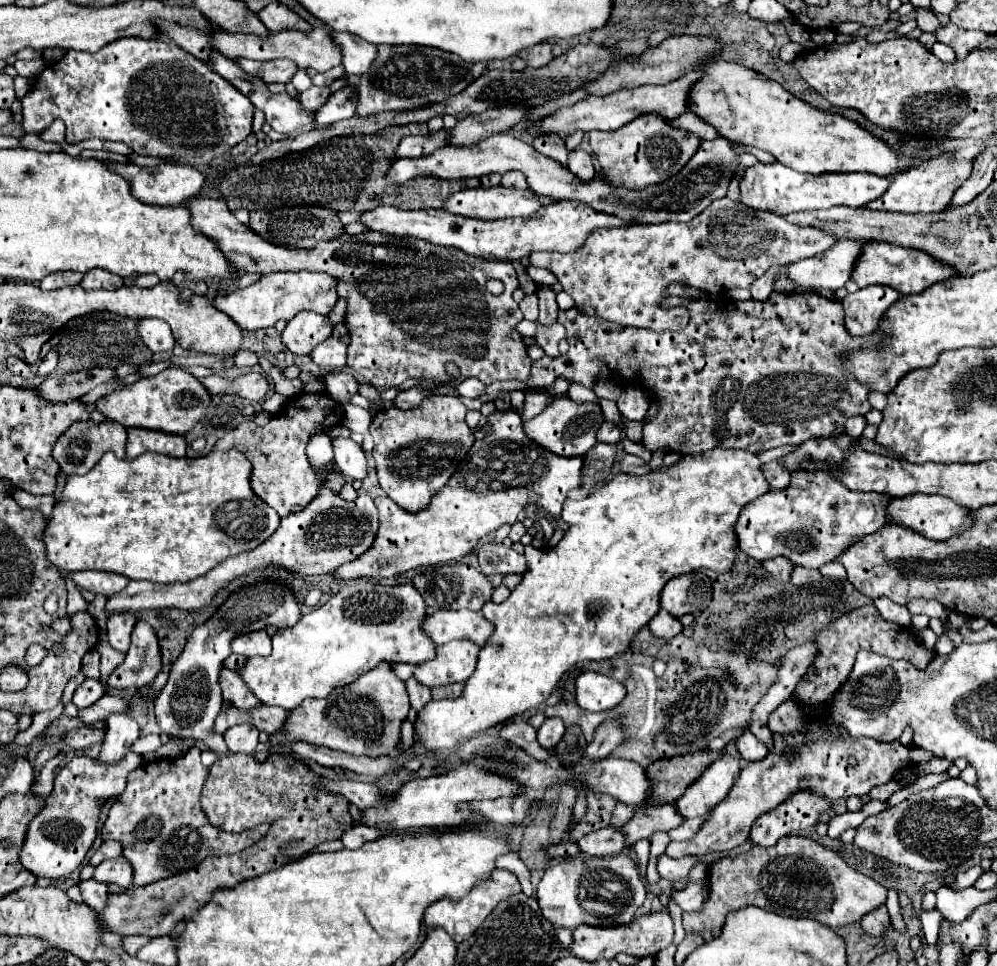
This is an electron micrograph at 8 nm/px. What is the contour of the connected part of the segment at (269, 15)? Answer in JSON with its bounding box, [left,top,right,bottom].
[257,1,313,33]

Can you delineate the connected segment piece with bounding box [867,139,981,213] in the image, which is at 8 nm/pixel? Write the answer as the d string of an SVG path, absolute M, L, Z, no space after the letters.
M965 139L965 141L961 141L961 145L963 147L955 149L955 153L943 153L935 159L921 161L919 167L911 167L911 169L895 175L887 193L883 193L883 197L871 201L871 205L867 205L867 207L883 209L883 211L899 211L899 213L933 213L933 211L947 209L955 189L971 175L973 161L981 153L981 141L977 141L977 139Z

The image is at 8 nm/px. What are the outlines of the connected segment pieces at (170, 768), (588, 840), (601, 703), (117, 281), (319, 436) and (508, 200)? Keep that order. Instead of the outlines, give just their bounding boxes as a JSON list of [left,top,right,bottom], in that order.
[[101,747,235,887],[579,827,631,857],[575,671,625,711],[79,269,123,291],[307,433,333,479],[445,189,543,219]]

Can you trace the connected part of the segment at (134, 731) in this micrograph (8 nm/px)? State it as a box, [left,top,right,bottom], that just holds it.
[97,713,139,765]

